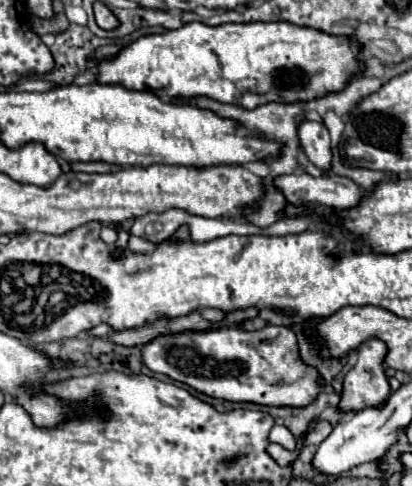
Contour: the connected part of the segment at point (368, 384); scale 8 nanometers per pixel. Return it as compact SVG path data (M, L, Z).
M367 339L357 349L357 363L343 383L343 399L339 409L361 411L365 407L381 407L389 397L389 379L385 375L387 345L381 339Z

